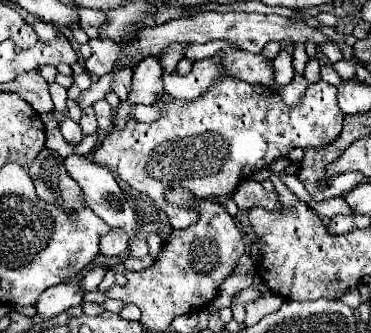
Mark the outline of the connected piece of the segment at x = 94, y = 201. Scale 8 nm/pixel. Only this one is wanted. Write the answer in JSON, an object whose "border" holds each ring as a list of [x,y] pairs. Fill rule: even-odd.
{"border":[[[70,154],[66,156],[66,168],[68,168],[68,174],[78,182],[78,186],[82,188],[82,194],[84,194],[84,200],[86,204],[94,210],[96,216],[100,216],[108,226],[118,226],[118,228],[126,228],[126,234],[130,236],[130,256],[136,256],[136,258],[144,258],[148,256],[148,244],[144,238],[138,238],[136,234],[136,218],[134,218],[134,210],[130,208],[130,204],[126,202],[114,174],[104,168],[104,166],[98,166],[94,162],[88,160],[88,156],[82,156],[82,154]]]}

